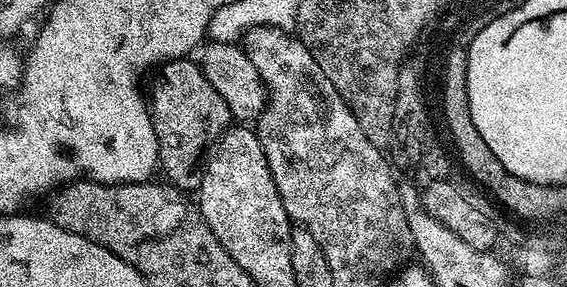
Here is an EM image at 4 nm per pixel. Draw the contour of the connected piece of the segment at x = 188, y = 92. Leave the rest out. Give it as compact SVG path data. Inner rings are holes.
M192 58L171 59L160 68L161 76L157 79L157 85L151 95L151 114L153 116L153 128L157 138L157 157L160 170L165 170L164 178L173 186L186 193L193 193L198 190L205 176L205 163L207 152L220 139L222 133L230 126L231 116L227 109L227 101L207 81L200 62Z

